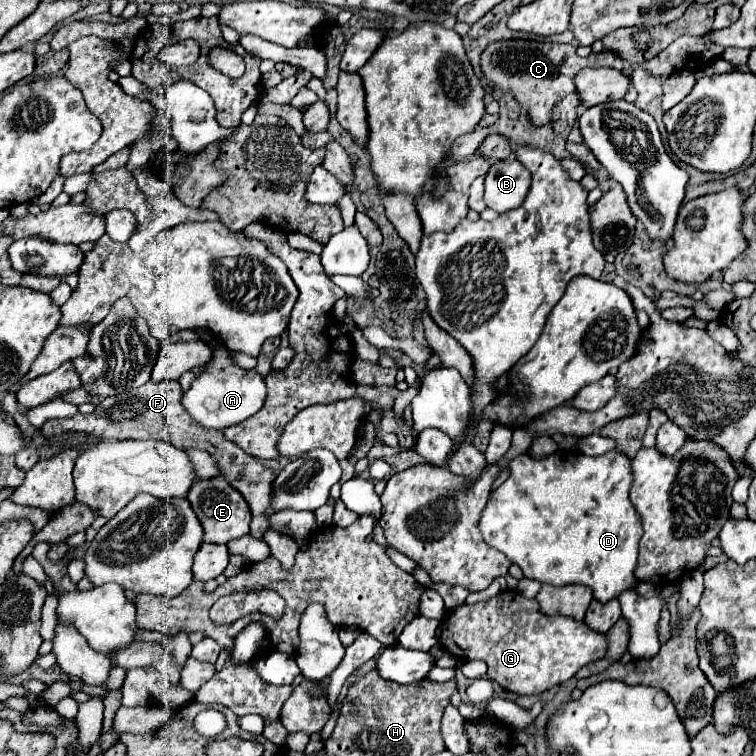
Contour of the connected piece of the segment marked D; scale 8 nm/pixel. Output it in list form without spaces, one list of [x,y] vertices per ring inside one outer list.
[[[617,450],[605,452],[605,454],[595,456],[595,458],[585,456],[581,452],[567,452],[567,454],[565,452],[555,452],[555,454],[551,454],[551,456],[542,460],[531,458],[529,454],[521,454],[509,464],[509,468],[511,468],[511,476],[497,490],[491,492],[489,502],[487,502],[485,510],[481,512],[479,530],[483,534],[483,540],[489,546],[503,552],[513,564],[517,564],[523,570],[523,576],[527,576],[527,578],[535,578],[535,580],[539,580],[543,584],[553,584],[553,586],[583,584],[583,586],[593,588],[595,598],[601,600],[601,602],[609,602],[611,598],[617,598],[625,588],[635,584],[633,570],[635,570],[635,564],[637,564],[637,548],[639,548],[643,528],[641,528],[641,516],[635,510],[635,506],[631,504],[631,500],[629,500],[629,490],[631,490],[631,484],[633,484],[633,468],[631,468],[631,458],[629,456],[625,456],[625,454],[617,452]]]

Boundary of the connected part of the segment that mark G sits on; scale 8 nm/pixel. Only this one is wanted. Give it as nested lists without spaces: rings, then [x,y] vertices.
[[[505,590],[491,600],[477,604],[463,604],[453,610],[441,622],[439,644],[443,650],[457,658],[483,660],[487,664],[487,676],[499,682],[505,690],[515,694],[541,694],[555,684],[561,684],[577,674],[589,662],[595,662],[605,656],[607,636],[589,628],[583,620],[575,620],[571,616],[547,616],[541,612],[537,598],[525,598],[515,590]]]

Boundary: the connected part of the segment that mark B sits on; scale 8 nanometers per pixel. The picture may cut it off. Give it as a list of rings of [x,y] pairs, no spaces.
[[[497,160],[485,174],[485,204],[507,212],[523,204],[531,186],[529,170],[517,160]]]

